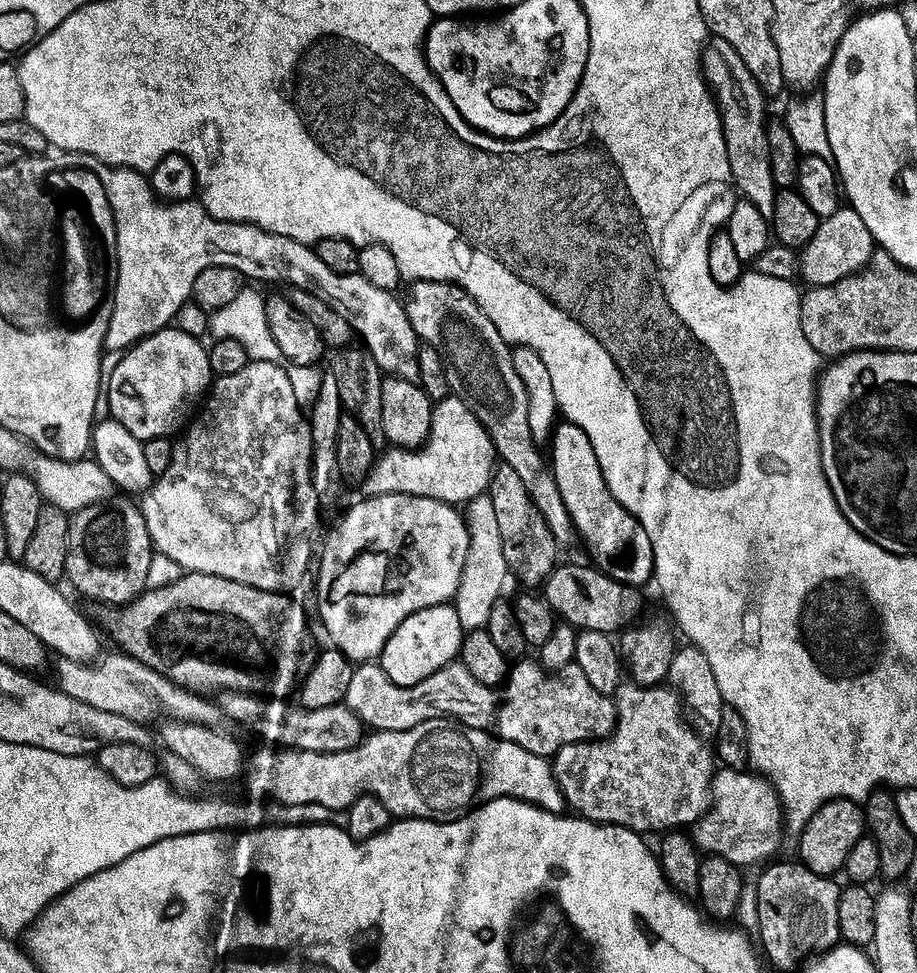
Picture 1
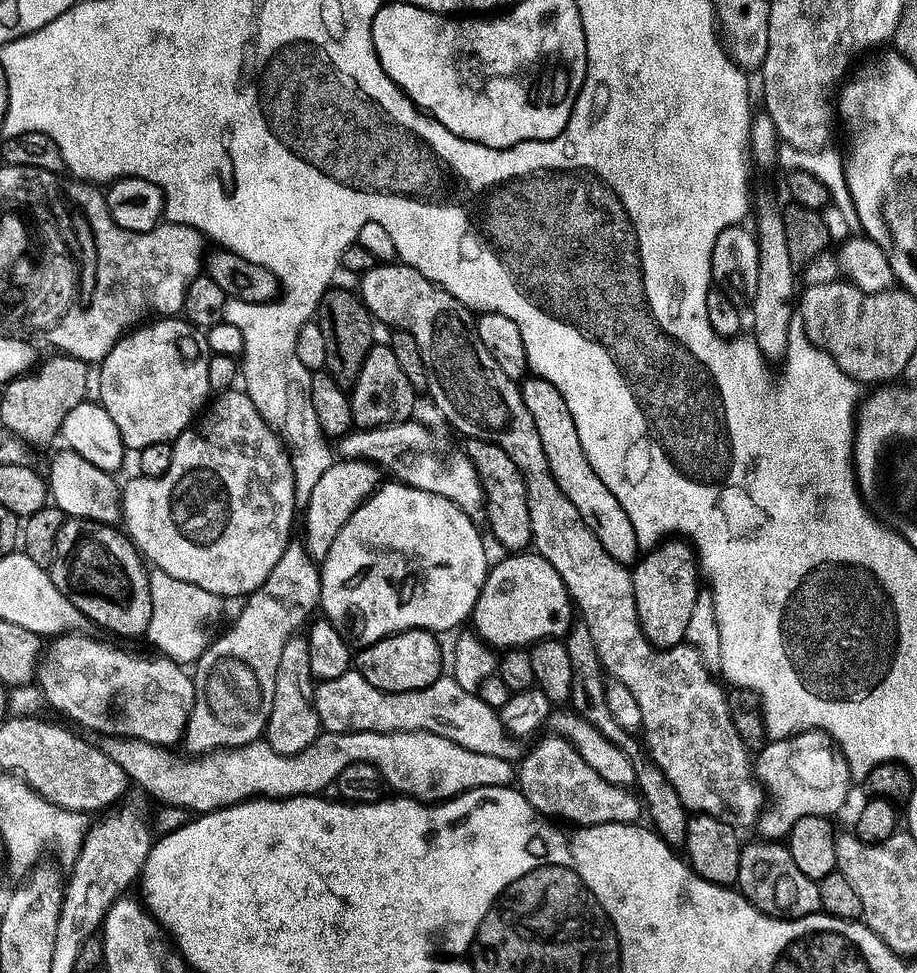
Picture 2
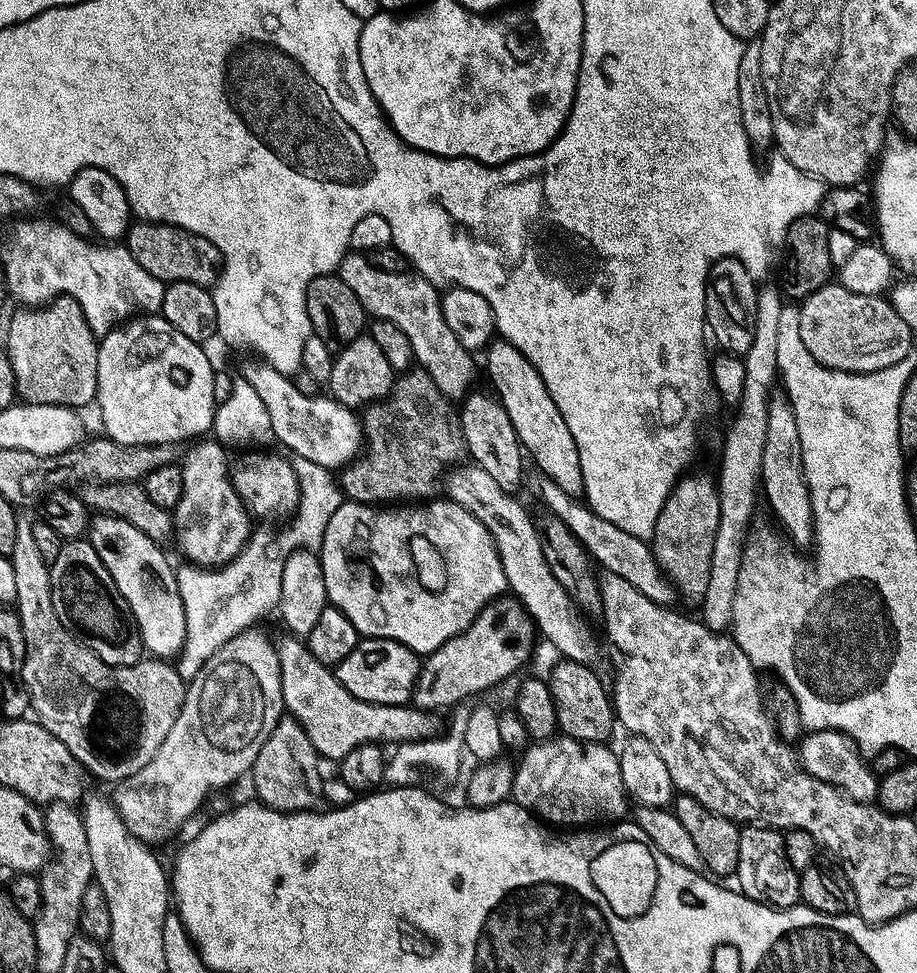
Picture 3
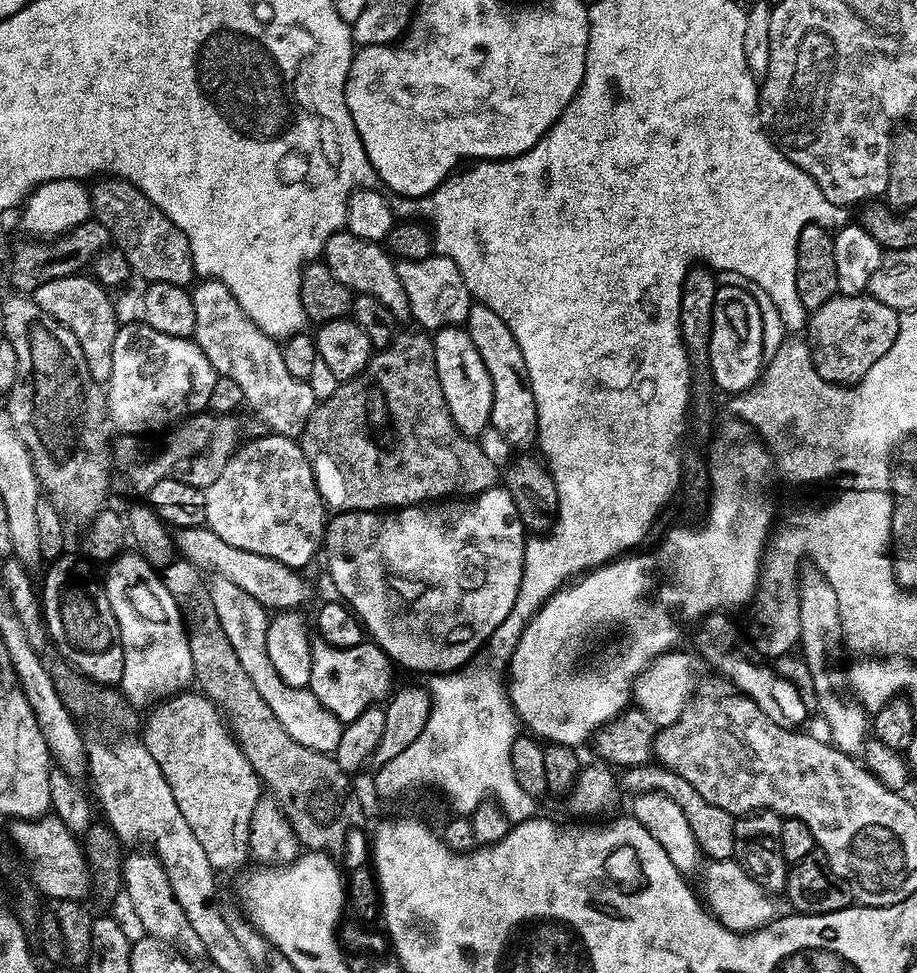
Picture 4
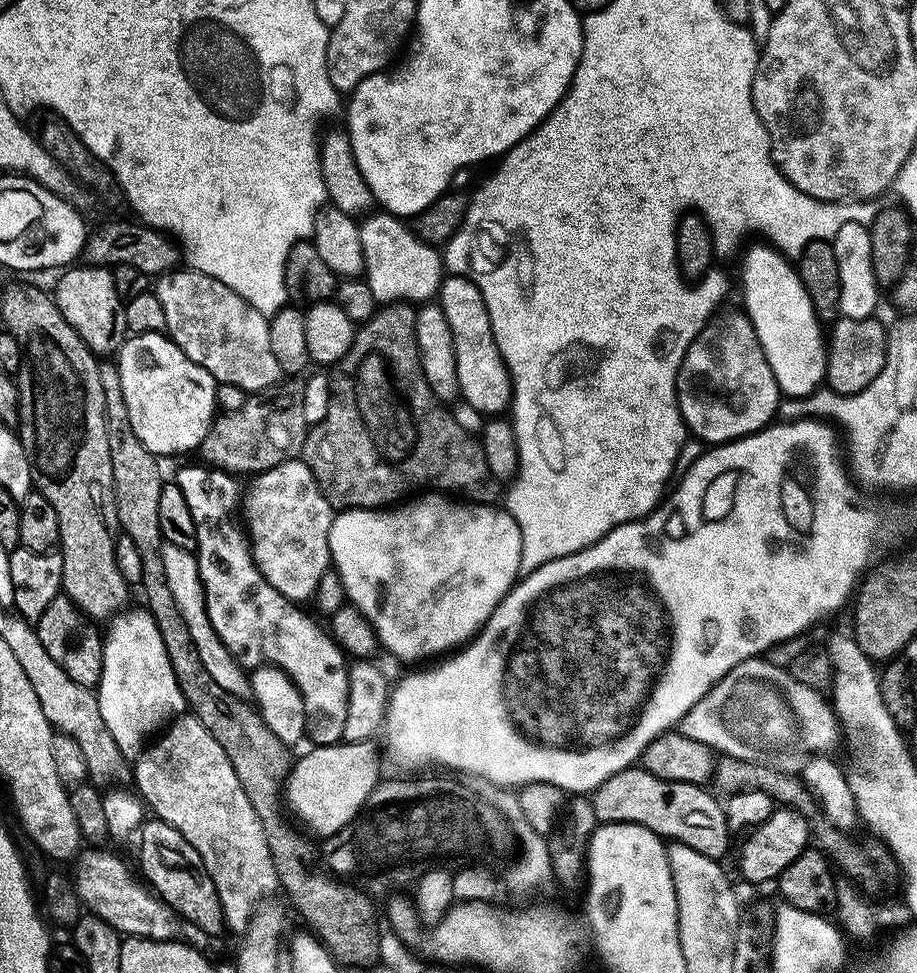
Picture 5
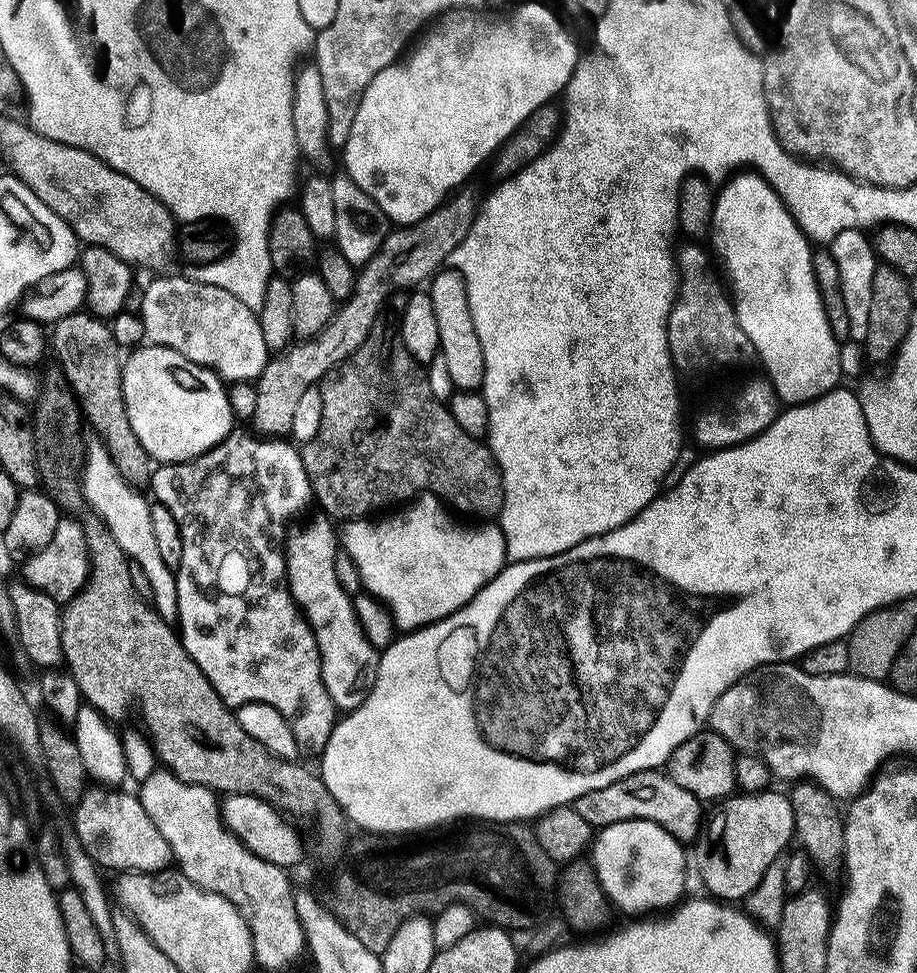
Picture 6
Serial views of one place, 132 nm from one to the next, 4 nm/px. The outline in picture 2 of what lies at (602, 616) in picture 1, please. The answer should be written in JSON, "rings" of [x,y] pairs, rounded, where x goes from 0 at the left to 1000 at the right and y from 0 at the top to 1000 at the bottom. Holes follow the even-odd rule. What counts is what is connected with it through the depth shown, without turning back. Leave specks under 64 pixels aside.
{"rings":[[[558,569],[553,573],[555,576],[547,577],[542,584],[540,581],[533,587],[519,626],[515,628],[513,641],[519,644],[518,653],[537,668],[576,668],[590,659],[614,655],[617,650],[615,632],[619,629],[619,621],[622,625],[622,614],[619,604],[613,598],[613,590],[609,590],[609,586],[588,569]]]}

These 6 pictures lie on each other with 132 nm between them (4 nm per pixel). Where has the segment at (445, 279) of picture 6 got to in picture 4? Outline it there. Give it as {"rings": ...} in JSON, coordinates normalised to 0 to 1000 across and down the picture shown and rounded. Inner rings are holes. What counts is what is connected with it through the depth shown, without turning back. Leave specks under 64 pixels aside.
{"rings":[[[516,311],[509,334],[513,347],[517,347],[517,356],[521,356],[521,364],[526,364],[526,372],[534,382],[539,397],[539,425],[537,440],[547,450],[558,456],[563,462],[580,462],[586,459],[589,446],[587,434],[587,417],[582,413],[580,397],[576,393],[574,368],[569,368],[569,360],[565,356],[565,347],[556,343],[556,335],[539,323],[529,312]]]}

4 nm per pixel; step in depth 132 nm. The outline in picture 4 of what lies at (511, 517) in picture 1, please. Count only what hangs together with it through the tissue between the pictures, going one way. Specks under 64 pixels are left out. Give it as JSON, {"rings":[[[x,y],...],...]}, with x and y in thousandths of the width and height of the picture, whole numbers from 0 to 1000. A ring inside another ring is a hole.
{"rings":[[[506,335],[483,337],[474,342],[473,348],[478,388],[482,393],[482,405],[486,405],[486,417],[491,417],[491,425],[504,446],[523,450],[537,440],[539,425],[539,397],[526,364],[521,364],[521,356],[517,356],[517,347],[513,347]]]}

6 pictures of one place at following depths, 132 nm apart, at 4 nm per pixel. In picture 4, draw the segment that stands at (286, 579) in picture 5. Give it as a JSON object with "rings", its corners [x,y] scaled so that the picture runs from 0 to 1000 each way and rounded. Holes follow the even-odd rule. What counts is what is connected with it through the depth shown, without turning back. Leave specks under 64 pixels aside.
{"rings":[[[300,446],[291,447],[286,449],[285,452],[277,453],[276,456],[267,455],[258,464],[257,468],[254,469],[253,474],[244,480],[238,493],[233,495],[233,499],[229,499],[225,504],[225,539],[233,549],[238,549],[238,553],[242,553],[242,557],[248,557],[251,561],[260,561],[260,565],[273,565],[273,569],[286,569],[286,573],[299,573],[299,578],[308,578],[316,584],[332,586],[334,585],[332,583],[344,573],[345,566],[348,563],[350,566],[351,560],[354,558],[356,544],[360,538],[360,530],[356,525],[353,515],[349,513],[349,505],[345,503],[345,492],[342,491],[340,476],[336,474],[336,469],[332,466],[330,459],[324,453],[312,450],[311,448],[302,448]]]}

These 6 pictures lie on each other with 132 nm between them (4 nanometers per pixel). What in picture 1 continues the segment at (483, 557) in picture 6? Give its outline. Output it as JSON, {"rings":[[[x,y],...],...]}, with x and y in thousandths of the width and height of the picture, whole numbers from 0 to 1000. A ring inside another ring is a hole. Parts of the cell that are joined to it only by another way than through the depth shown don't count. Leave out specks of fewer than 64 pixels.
{"rings":[[[408,510],[394,513],[394,515],[394,518],[386,519],[376,528],[375,535],[366,543],[366,548],[357,552],[354,569],[349,573],[349,596],[346,598],[345,604],[347,627],[349,628],[347,637],[358,649],[358,657],[364,663],[365,669],[385,680],[410,680],[413,679],[421,660],[425,660],[430,647],[434,647],[434,643],[438,643],[438,639],[443,639],[443,635],[456,631],[456,627],[465,627],[469,623],[496,618],[497,607],[501,606],[504,598],[505,587],[508,586],[509,570],[513,569],[513,549],[507,531],[494,519],[483,518],[477,514],[455,510]]]}

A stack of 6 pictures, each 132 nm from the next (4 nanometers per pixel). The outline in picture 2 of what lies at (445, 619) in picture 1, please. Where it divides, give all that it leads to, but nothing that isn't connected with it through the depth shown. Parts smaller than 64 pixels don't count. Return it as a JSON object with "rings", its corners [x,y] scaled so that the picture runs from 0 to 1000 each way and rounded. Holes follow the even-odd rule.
{"rings":[[[450,647],[447,650],[434,650],[430,654],[421,654],[419,657],[413,658],[411,662],[402,662],[400,665],[396,667],[397,671],[389,673],[386,678],[387,686],[390,688],[393,686],[393,692],[390,692],[391,698],[401,702],[403,705],[408,705],[412,708],[413,711],[459,711],[460,709],[465,709],[472,703],[474,699],[481,698],[485,694],[484,691],[484,670],[480,667],[480,662],[474,653],[469,650],[460,650],[457,647]]]}

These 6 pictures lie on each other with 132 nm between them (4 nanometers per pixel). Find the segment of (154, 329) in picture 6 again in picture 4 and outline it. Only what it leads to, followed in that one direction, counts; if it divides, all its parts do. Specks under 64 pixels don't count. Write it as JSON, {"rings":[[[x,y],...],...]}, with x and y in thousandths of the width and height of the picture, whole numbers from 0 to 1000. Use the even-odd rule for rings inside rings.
{"rings":[[[227,286],[218,291],[207,300],[215,328],[212,351],[220,364],[225,364],[237,386],[252,388],[261,397],[267,416],[272,420],[275,418],[297,439],[293,441],[300,447],[326,453],[347,418],[342,401],[338,401],[334,391],[321,388],[312,380],[306,355],[277,335],[241,288]]]}

